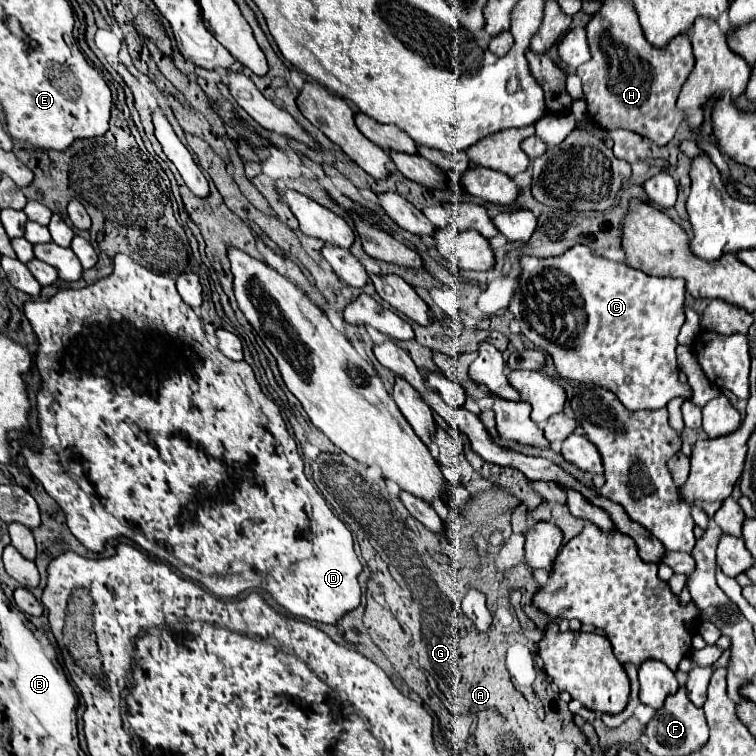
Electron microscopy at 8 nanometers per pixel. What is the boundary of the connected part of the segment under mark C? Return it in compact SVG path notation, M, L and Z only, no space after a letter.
M575 245L561 257L523 257L519 289L509 311L521 325L521 333L553 359L563 379L593 383L613 391L619 401L631 409L661 409L673 397L691 397L691 389L679 383L675 361L677 335L685 323L685 283L671 277L653 277L629 265L613 263L591 253L585 245Z

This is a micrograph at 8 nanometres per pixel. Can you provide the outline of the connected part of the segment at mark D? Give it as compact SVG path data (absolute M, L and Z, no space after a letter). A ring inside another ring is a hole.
M117 255L111 275L83 289L59 289L49 301L27 301L23 305L23 313L37 337L35 365L41 377L41 389L36 396L36 410L39 415L38 435L41 445L39 449L31 449L25 441L19 441L21 457L25 459L25 465L29 467L33 477L37 477L37 481L45 487L47 495L59 505L69 531L83 547L101 553L109 539L127 537L147 555L169 563L183 577L207 587L221 599L235 597L245 589L259 589L271 595L285 613L327 625L335 625L345 613L353 611L359 605L361 589L357 577L363 567L353 551L351 531L329 509L315 485L307 481L295 439L289 435L277 403L263 395L253 369L245 361L235 363L227 359L219 349L209 345L199 317L195 317L193 309L181 299L171 277L151 273L131 257ZM58 445L61 451L71 453L71 459L59 461L56 453Z

